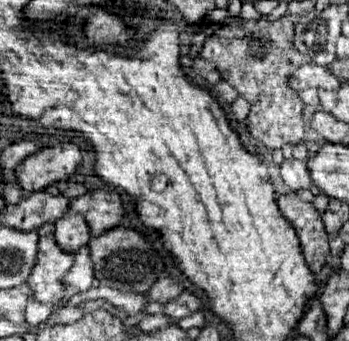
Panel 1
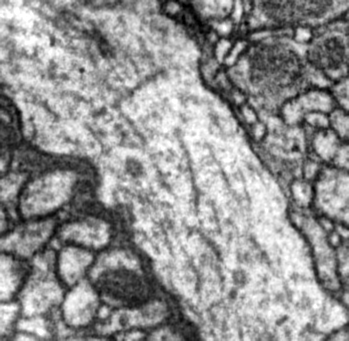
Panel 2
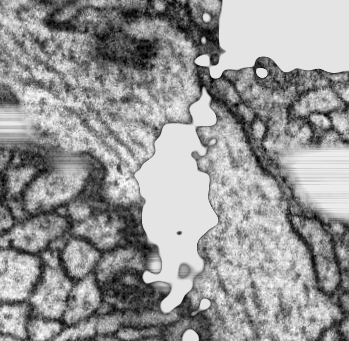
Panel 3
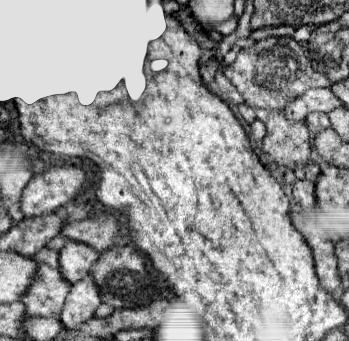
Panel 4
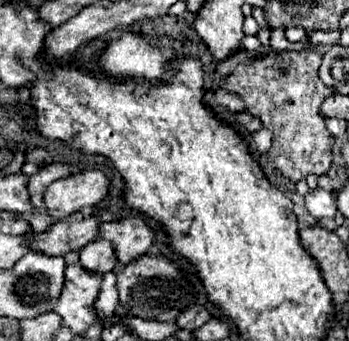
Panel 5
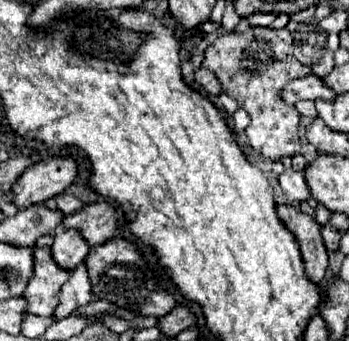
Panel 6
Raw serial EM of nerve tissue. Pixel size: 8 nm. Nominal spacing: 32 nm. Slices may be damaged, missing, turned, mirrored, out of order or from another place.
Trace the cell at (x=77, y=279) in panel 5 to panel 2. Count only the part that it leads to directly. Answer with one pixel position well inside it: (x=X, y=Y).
(x=42, y=289)

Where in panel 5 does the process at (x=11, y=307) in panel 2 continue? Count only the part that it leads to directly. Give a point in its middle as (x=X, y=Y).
(x=38, y=334)

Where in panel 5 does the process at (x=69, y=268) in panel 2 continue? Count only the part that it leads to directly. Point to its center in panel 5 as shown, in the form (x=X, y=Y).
(x=99, y=258)

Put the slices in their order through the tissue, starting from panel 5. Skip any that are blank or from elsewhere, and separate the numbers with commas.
5, 1, 6, 3, 4, 2

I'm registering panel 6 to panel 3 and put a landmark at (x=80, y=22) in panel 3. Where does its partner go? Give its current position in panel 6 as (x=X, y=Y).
(x=61, y=17)

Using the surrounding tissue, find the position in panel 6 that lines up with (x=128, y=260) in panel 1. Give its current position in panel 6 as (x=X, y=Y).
(x=127, y=272)

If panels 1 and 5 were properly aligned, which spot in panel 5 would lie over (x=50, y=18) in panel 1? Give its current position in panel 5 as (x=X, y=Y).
(x=76, y=45)

